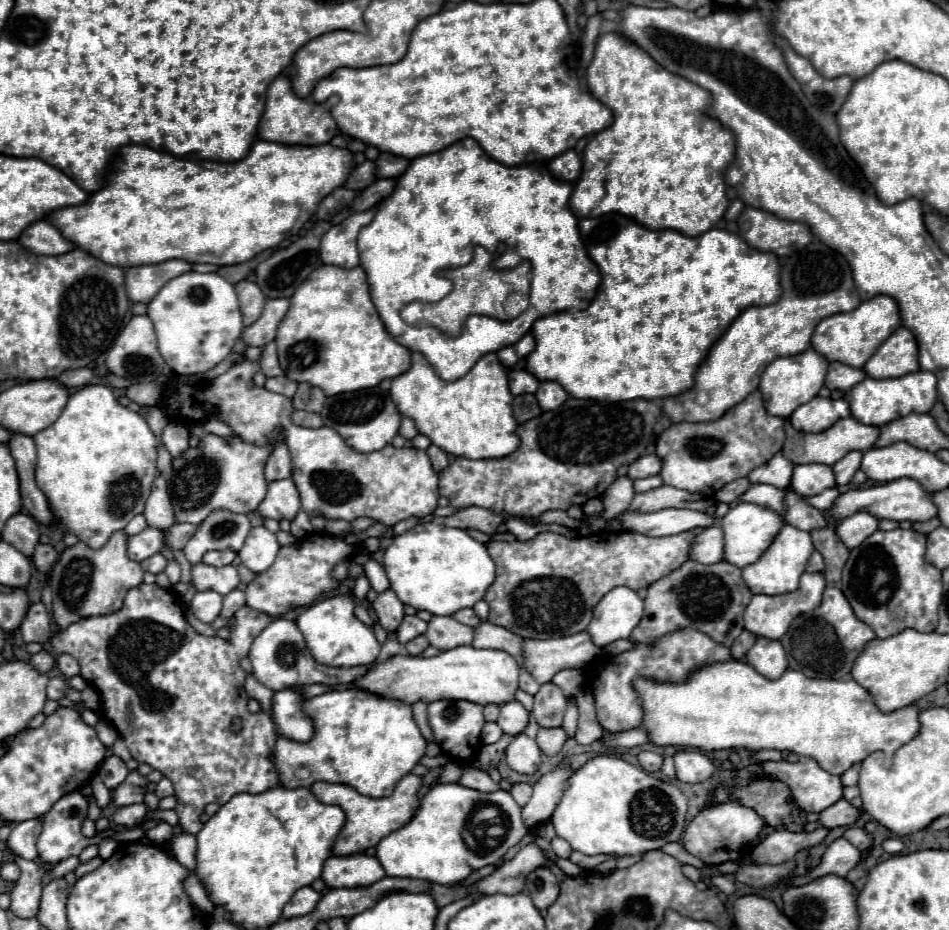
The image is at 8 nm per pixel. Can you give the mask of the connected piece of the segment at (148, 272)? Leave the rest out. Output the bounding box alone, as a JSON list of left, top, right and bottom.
[125,259,191,303]

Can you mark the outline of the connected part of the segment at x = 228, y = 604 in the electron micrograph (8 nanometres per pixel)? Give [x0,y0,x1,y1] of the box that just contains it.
[221,589,245,619]

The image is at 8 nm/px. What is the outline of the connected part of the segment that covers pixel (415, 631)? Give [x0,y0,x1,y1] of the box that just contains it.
[397,615,427,643]

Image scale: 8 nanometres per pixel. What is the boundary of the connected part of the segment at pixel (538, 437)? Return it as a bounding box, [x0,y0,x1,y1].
[439,397,659,517]

